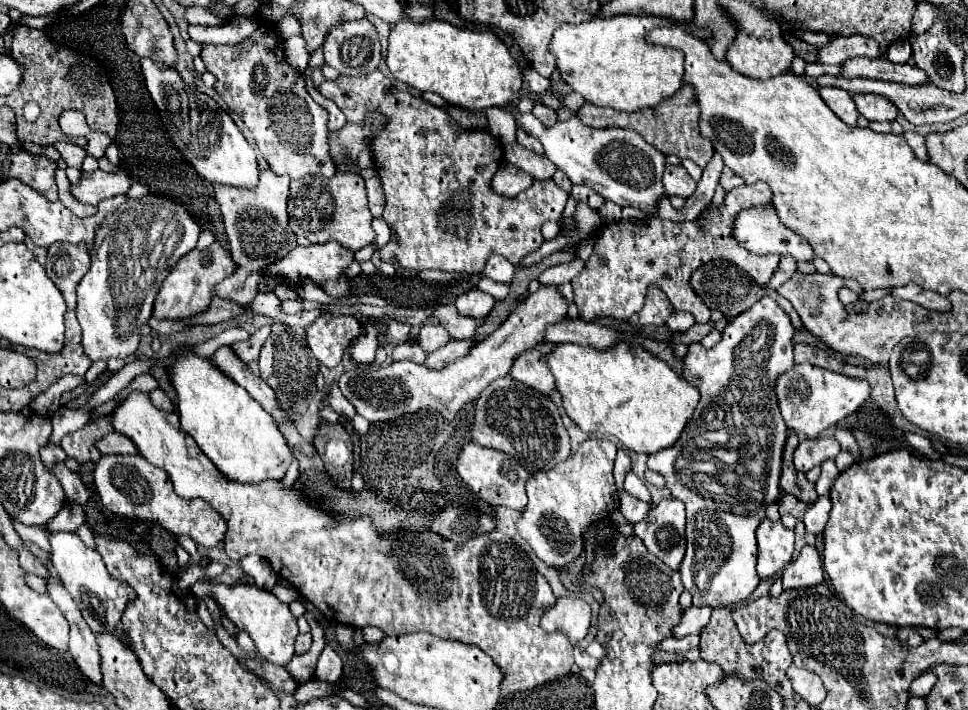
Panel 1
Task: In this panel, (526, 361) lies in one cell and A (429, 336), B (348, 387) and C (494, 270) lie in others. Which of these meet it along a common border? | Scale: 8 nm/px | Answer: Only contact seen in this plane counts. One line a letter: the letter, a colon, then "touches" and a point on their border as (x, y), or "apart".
A: apart
B: touches (518, 356)
C: apart

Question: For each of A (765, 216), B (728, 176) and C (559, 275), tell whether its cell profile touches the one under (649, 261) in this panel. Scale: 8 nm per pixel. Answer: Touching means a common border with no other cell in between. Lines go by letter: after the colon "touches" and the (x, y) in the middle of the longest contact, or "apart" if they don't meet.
A: touches (740, 242)
B: touches (735, 187)
C: touches (579, 274)

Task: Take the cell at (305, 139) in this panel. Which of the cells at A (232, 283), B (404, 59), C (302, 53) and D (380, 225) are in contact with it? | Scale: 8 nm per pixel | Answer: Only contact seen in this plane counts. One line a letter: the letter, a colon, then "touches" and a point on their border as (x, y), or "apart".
A: touches (280, 175)
B: apart
C: touches (287, 60)
D: apart

